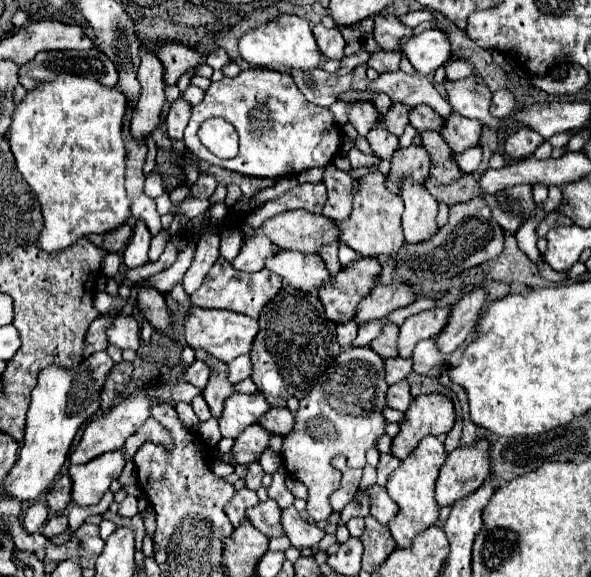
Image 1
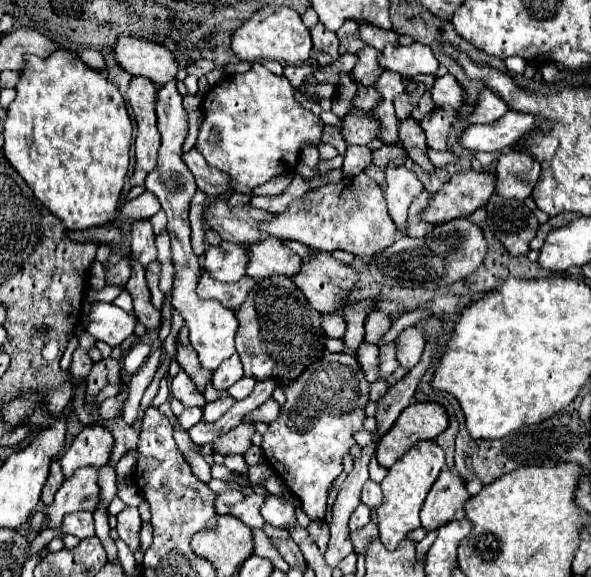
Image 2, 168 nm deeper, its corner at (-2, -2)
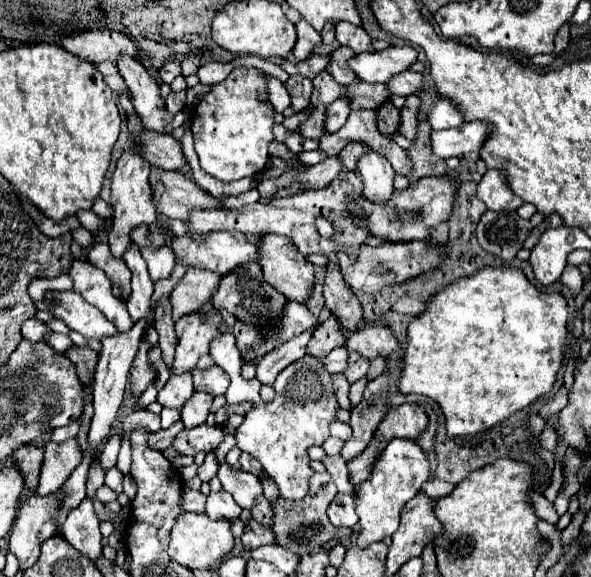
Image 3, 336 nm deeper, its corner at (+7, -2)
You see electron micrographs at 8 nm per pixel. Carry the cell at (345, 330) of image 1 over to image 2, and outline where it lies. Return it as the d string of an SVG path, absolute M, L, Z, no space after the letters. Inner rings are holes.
M323 314L321 326L323 334L329 338L343 338L345 334L345 320L341 318L341 314Z

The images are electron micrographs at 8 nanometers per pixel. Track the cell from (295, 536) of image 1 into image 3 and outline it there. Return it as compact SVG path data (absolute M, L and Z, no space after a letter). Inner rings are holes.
M220 462L218 478L226 492L230 492L236 500L236 504L244 510L252 510L256 504L256 498L262 496L262 484L258 476L252 476L250 472L236 472L226 462Z

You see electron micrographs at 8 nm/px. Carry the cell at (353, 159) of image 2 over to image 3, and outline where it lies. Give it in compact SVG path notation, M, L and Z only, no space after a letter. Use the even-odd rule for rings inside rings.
M330 156L324 162L310 166L306 170L294 170L290 168L280 178L276 178L276 184L280 188L288 188L292 182L302 182L306 188L324 188L328 186L338 174L342 172L342 160L340 156Z

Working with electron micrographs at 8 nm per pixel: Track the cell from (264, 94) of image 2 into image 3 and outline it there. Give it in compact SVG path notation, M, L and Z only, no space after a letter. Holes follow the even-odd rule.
M234 68L228 78L214 84L212 90L200 98L192 116L194 148L204 172L220 182L240 180L244 176L258 176L270 160L268 146L274 140L274 108L268 100L268 82L258 68Z

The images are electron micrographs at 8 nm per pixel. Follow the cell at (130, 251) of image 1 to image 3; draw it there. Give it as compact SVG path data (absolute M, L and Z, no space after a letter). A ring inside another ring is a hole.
M74 260L68 274L74 280L74 290L98 310L102 310L102 314L108 316L110 322L114 322L118 332L128 332L134 326L126 304L112 294L112 282L102 270L86 260Z

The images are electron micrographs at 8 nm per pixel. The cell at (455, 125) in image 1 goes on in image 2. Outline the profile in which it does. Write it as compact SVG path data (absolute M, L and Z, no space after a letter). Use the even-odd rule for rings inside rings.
M437 106L433 112L429 112L421 120L421 128L425 130L427 146L433 150L445 150L447 132L451 130L451 124L457 120L457 112L451 106Z

